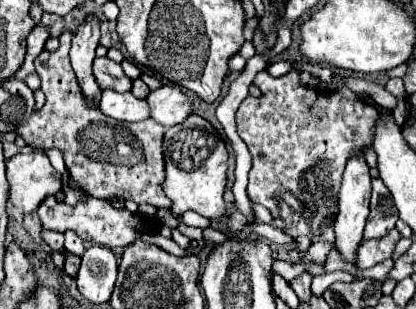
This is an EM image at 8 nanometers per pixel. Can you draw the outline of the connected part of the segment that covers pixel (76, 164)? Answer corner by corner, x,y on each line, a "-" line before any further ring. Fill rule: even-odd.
70,32
62,34
60,48
56,52
44,50
34,60
46,102
30,116
30,120
26,120
26,124
18,128
18,134
28,146
36,146
40,150
58,148
64,154
70,178
84,186
94,198
118,196
124,200
134,200
136,204
170,208
170,198
162,190
162,180
166,178
162,150
164,128
154,120
120,122
104,116
100,108
88,106
70,66
70,40

